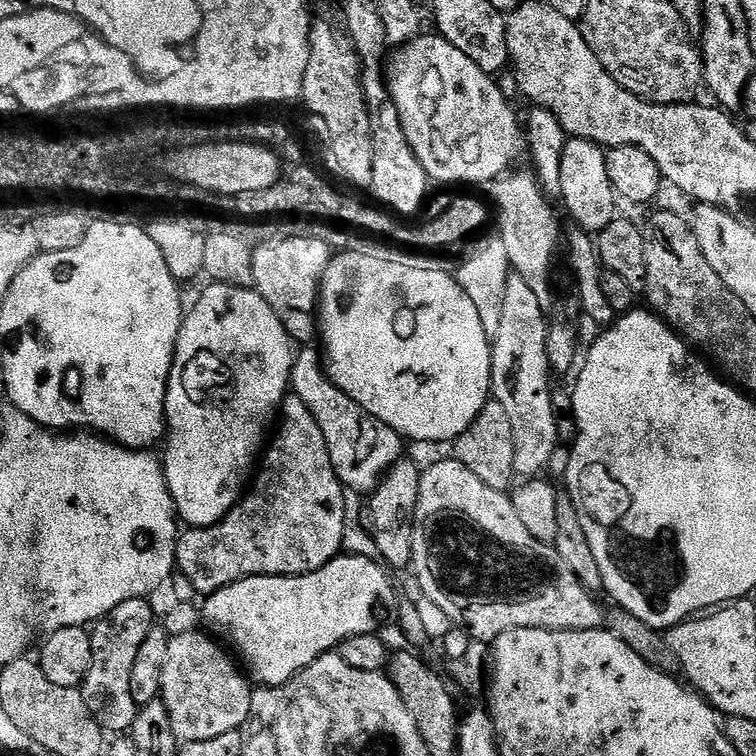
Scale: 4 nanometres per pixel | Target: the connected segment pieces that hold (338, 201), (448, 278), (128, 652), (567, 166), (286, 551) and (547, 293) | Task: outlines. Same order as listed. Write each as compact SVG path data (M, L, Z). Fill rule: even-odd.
M337 194L334 200L326 206L326 218L345 220L348 224L357 224L376 236L393 236L400 244L409 244L412 248L448 248L451 244L460 244L467 236L472 236L488 220L488 208L480 200L460 198L460 212L441 211L441 216L433 224L424 224L421 228L403 228L391 220L393 217L379 207L367 208L356 200L344 200L344 196Z
M344 252L333 255L332 261L328 264L327 270L324 272L324 277L320 283L320 303L318 305L318 328L322 333L322 340L324 336L324 348L322 347L323 355L326 357L326 371L328 377L332 380L336 387L347 394L350 398L354 398L354 402L358 402L358 406L362 406L370 415L376 419L381 420L391 432L396 433L397 436L408 440L421 440L424 444L440 444L443 440L448 442L455 442L468 427L474 422L474 418L478 418L478 414L482 414L482 410L488 405L489 399L492 395L492 341L490 333L483 329L482 319L479 318L477 307L474 302L470 300L466 291L459 285L457 277L452 272L443 272L440 268L431 268L428 264L411 264L408 260L391 260L388 256L375 256L372 252Z
M147 599L122 602L91 629L92 657L90 670L82 685L84 701L90 706L90 714L108 734L124 734L136 720L138 705L130 694L130 674L134 674L134 658L142 650L142 642L153 635L152 608Z
M568 138L564 141L562 158L560 159L560 196L564 204L568 207L568 212L573 216L575 223L583 228L589 234L599 234L611 220L617 219L616 204L618 197L612 183L610 174L606 174L606 158L604 157L605 149L599 144L589 140L577 140Z
M295 394L285 396L282 420L283 416L284 425L275 429L276 437L273 440L271 437L263 453L250 491L232 513L213 528L188 528L185 536L183 533L177 539L176 568L192 583L194 591L211 594L247 576L305 576L341 555L346 489L330 462L330 450L326 450L322 426L314 422L314 414L310 414L306 402Z
M513 170L495 181L491 189L496 199L496 208L500 211L500 232L498 239L506 244L511 271L517 276L526 278L530 290L538 297L538 302L551 309L552 288L548 285L548 271L552 268L552 255L556 252L556 243L561 243L562 228L552 213L549 197L540 186L539 179L531 171Z

